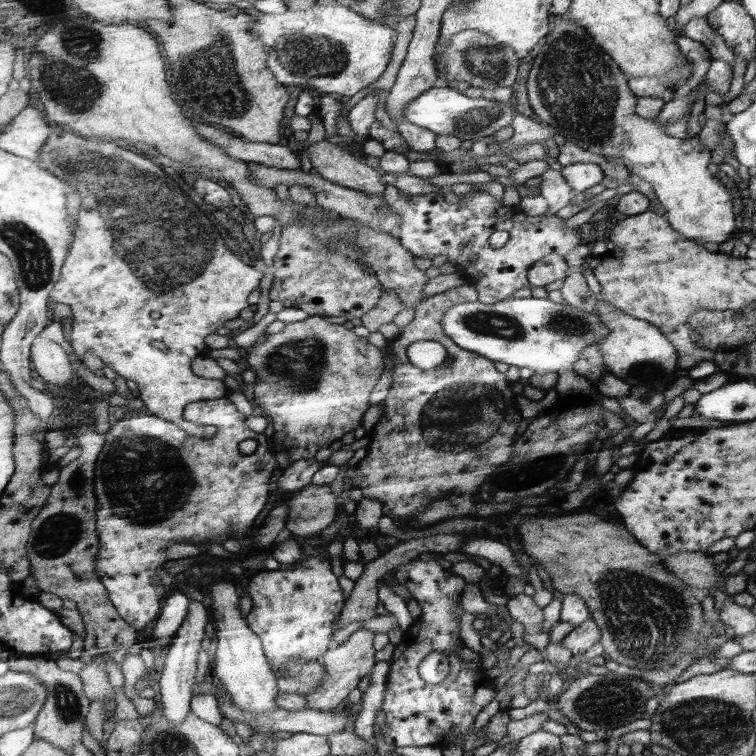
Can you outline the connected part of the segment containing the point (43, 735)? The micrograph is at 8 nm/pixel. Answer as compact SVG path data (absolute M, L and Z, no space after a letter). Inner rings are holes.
M12 655L8 664L10 664L10 670L24 670L34 674L49 692L47 702L44 704L40 715L37 716L36 724L32 725L35 738L46 740L50 745L69 752L74 743L82 740L85 717L89 710L90 700L83 693L82 679L75 673L60 669L54 660L44 660L40 657L20 659Z

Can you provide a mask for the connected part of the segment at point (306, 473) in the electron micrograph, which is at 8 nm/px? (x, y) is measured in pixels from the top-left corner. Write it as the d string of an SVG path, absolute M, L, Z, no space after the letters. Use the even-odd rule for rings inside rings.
M315 458L291 462L277 477L278 488L286 492L301 491L311 484L312 476L323 466Z

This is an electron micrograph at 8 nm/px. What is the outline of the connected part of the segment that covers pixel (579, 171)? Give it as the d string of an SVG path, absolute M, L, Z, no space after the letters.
M593 163L569 165L563 167L560 174L568 180L568 184L573 188L574 196L569 202L571 205L579 205L582 204L582 202L591 199L593 196L584 197L582 192L587 188L600 184L607 175L604 174L604 170L600 169L598 164Z

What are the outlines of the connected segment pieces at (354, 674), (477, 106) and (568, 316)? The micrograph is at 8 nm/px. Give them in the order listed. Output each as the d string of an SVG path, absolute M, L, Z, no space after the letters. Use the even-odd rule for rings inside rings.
M362 627L350 634L342 644L333 644L332 649L324 653L322 657L327 676L321 682L321 686L317 686L317 690L313 690L310 694L304 694L308 701L308 708L326 712L342 707L341 702L346 700L348 694L357 688L364 676L371 674L373 666L376 665L374 635L375 632Z
M434 86L408 103L402 111L402 120L412 122L440 136L456 136L460 141L477 138L490 140L498 130L511 126L516 111L509 103L498 102L485 95L483 98L468 98L464 93L448 86Z
M510 298L494 304L463 302L445 310L441 320L443 331L457 345L480 353L488 360L505 362L518 368L547 374L573 368L585 348L598 345L611 330L603 323L599 312L575 309L547 298Z

